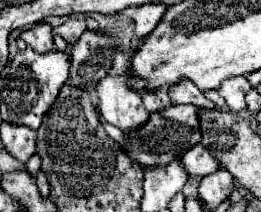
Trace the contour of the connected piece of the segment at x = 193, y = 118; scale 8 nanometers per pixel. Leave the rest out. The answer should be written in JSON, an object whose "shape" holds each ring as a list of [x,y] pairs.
{"shape":[[[169,105],[163,111],[155,111],[149,121],[137,131],[125,133],[125,151],[133,161],[137,161],[141,167],[157,167],[167,165],[173,159],[181,157],[189,147],[199,143],[201,131],[199,131],[199,119],[197,119],[197,107],[193,105]]]}

